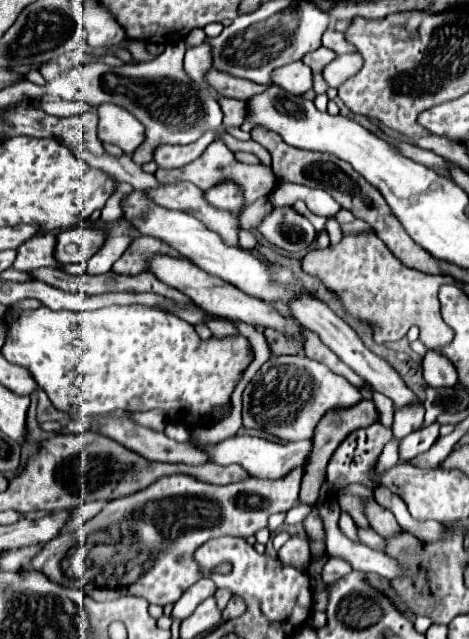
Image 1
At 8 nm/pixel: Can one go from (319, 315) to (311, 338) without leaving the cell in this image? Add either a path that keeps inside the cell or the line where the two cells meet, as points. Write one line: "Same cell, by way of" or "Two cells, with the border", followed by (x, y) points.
Two cells, with the border (306, 328), (316, 333), (319, 339), (343, 363), (346, 363), (358, 376), (361, 376), (368, 383), (368, 386), (372, 387), (372, 390)

